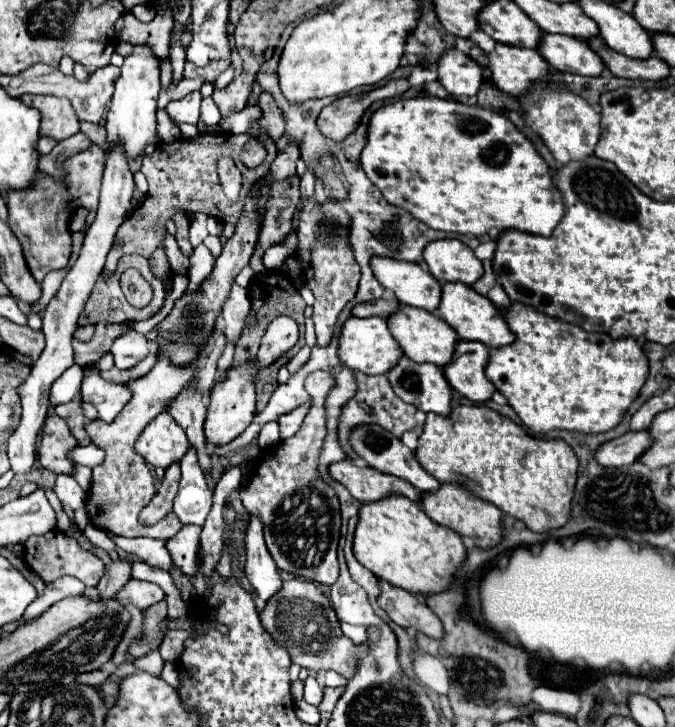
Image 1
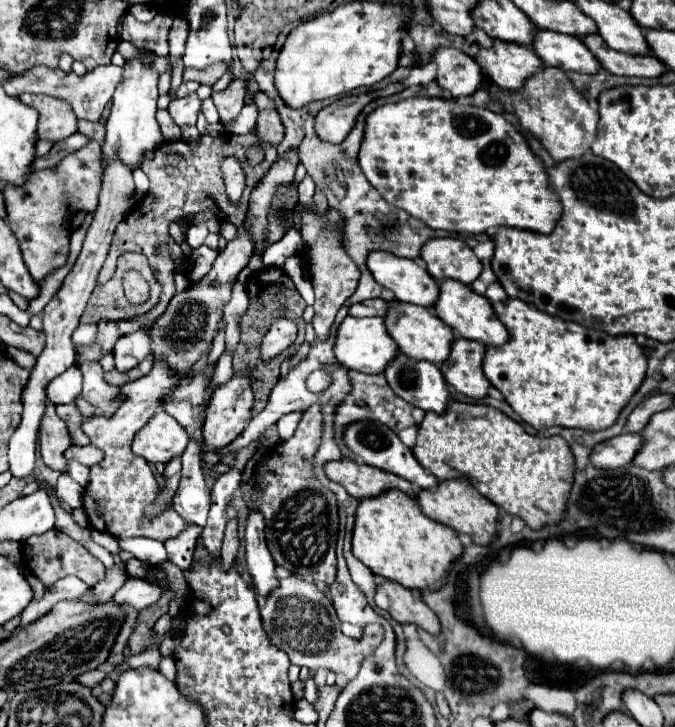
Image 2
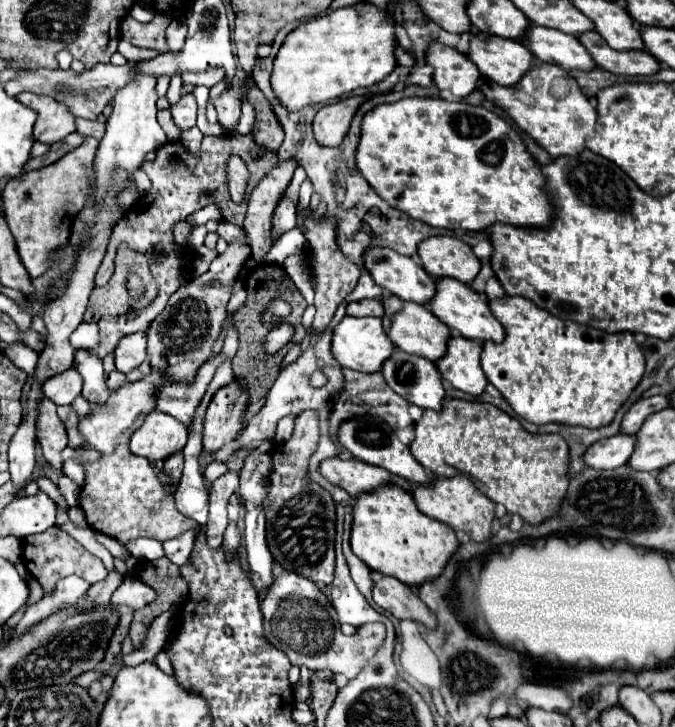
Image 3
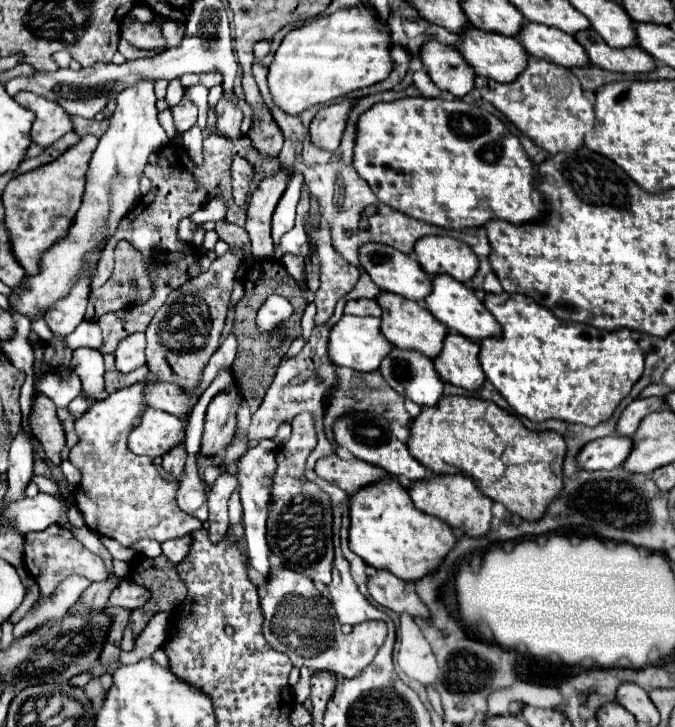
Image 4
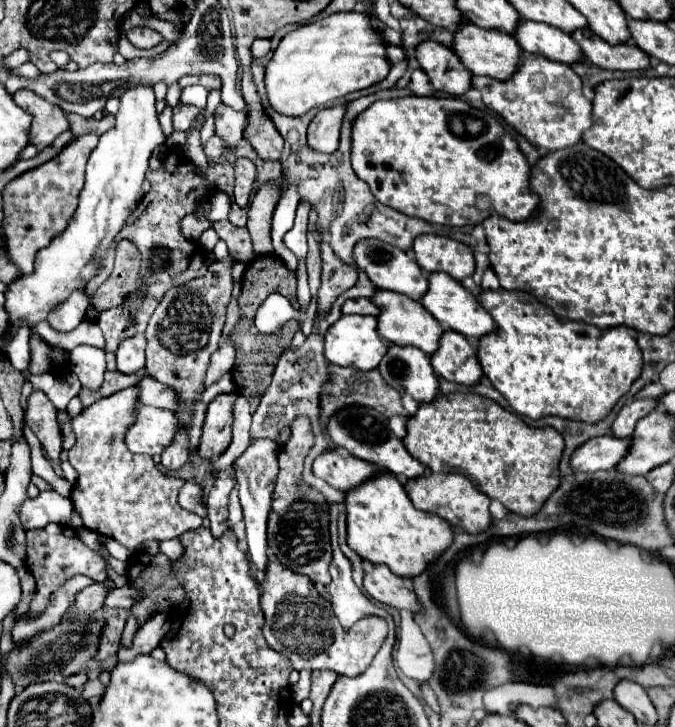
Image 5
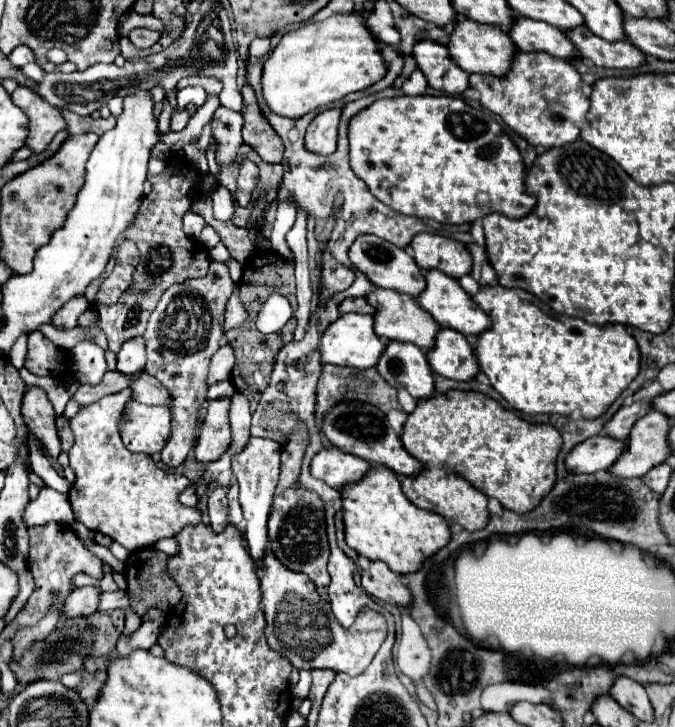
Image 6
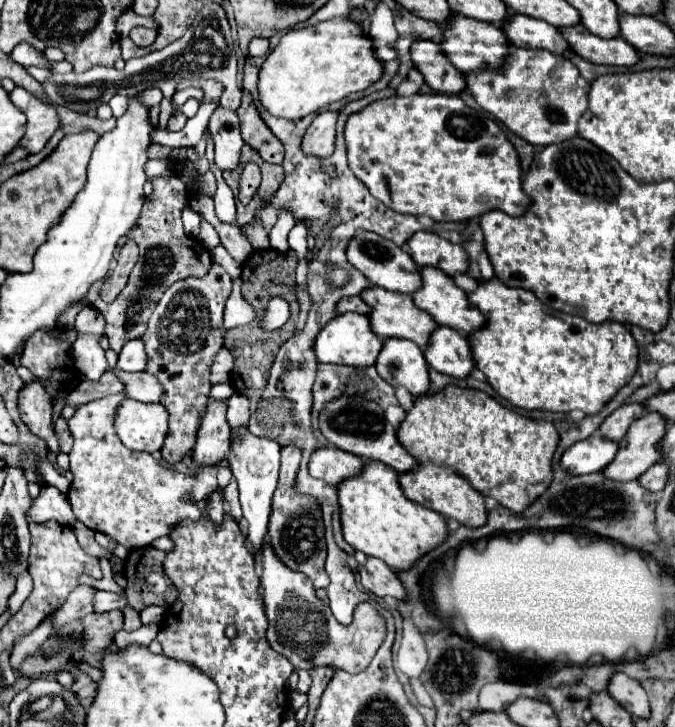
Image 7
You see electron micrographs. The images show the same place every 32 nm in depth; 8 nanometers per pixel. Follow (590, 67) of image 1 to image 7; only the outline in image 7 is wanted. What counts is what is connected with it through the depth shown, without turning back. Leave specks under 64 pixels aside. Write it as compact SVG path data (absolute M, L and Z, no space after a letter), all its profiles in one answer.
M508 16L502 26L506 38L514 46L522 48L546 48L550 52L564 54L568 50L566 40L560 30L544 20L536 20L532 16Z

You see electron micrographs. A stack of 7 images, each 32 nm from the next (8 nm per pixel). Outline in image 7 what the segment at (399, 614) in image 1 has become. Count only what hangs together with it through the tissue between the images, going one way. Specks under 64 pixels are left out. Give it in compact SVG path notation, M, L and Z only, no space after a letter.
M366 556L366 562L362 566L358 566L358 574L360 574L362 586L380 598L390 596L390 598L402 600L406 594L396 572L378 558Z

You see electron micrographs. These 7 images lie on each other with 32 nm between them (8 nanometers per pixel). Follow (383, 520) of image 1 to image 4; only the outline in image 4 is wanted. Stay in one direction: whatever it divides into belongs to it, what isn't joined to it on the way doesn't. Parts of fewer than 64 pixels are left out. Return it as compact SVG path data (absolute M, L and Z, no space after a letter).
M386 476L384 480L378 480L378 484L368 484L350 494L348 542L350 550L366 564L386 568L394 576L412 582L438 568L454 546L456 536L440 518L416 510L406 488L392 476Z

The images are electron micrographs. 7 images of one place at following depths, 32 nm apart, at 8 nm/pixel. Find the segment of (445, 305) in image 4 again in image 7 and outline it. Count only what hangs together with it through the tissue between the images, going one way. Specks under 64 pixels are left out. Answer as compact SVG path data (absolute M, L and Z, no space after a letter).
M420 268L420 276L422 276L422 286L420 290L412 292L412 300L418 308L428 312L440 326L464 330L466 334L470 334L484 324L484 316L480 314L480 310L468 302L466 292L460 290L448 274L440 272L438 268Z

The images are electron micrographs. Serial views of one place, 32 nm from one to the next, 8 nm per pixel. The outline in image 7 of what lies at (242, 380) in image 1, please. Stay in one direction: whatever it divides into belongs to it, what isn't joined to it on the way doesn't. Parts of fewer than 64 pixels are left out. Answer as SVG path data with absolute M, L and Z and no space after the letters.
M210 402L198 428L198 440L192 460L198 466L216 466L230 450L230 426L226 420L226 402Z

